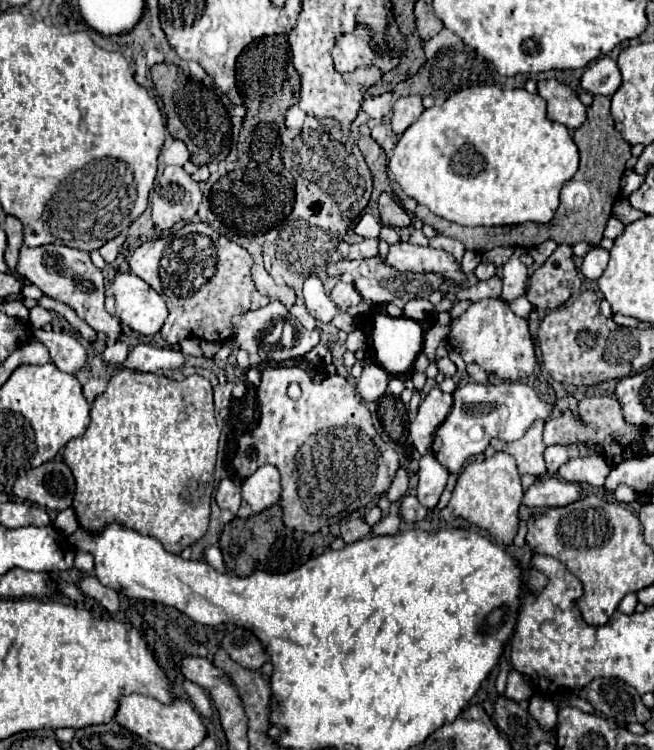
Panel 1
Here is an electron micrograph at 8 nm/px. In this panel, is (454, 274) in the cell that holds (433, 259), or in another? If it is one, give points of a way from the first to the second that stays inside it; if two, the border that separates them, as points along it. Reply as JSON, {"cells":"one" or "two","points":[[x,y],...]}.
{"cells":"one","points":[[442,268]]}

